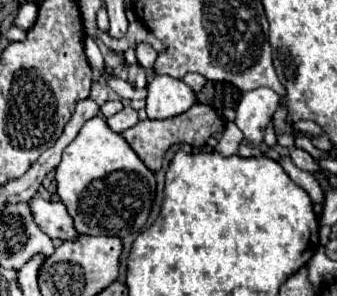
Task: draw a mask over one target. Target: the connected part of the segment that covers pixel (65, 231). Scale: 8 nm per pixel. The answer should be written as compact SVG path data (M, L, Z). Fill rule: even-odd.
M34 197L32 201L28 201L28 207L34 217L34 223L50 239L64 241L68 237L76 237L76 229L72 229L72 217L68 217L68 213L64 213L64 205Z

